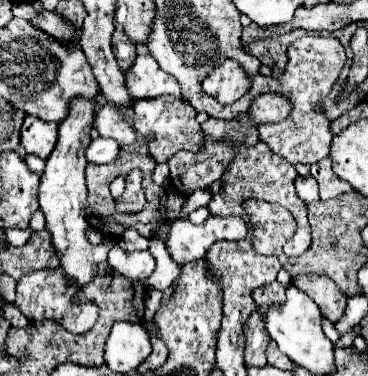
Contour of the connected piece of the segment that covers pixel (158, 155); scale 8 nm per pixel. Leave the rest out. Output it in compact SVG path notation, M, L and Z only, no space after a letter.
M157 96L149 100L135 100L133 102L133 128L139 132L143 138L147 138L147 148L149 154L155 158L157 164L167 162L175 152L179 150L189 150L189 152L199 152L203 144L203 132L197 122L197 112L191 104L185 100L173 100L171 96Z

